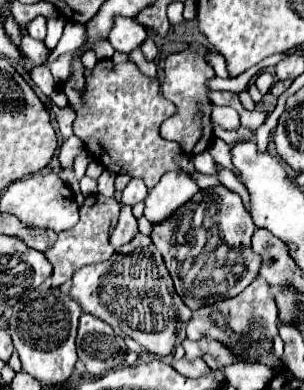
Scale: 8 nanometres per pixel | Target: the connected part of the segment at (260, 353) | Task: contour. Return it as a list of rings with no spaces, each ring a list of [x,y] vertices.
[[[255,280],[247,286],[245,292],[237,294],[235,298],[223,300],[219,304],[203,306],[193,312],[193,318],[187,324],[187,338],[189,340],[201,340],[201,338],[213,338],[227,346],[239,360],[247,364],[259,362],[263,356],[267,356],[273,348],[273,338],[277,336],[277,306],[275,298],[269,290],[269,284],[265,280]]]

